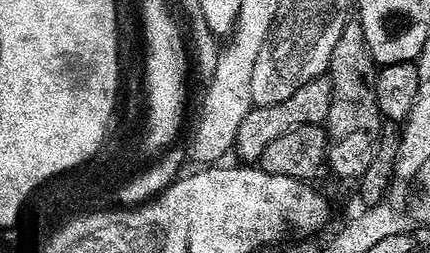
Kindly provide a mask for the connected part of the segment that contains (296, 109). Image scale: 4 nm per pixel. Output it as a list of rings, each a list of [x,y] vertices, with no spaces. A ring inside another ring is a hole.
[[[327,75],[317,79],[309,79],[305,87],[297,87],[289,99],[281,99],[281,103],[272,105],[257,105],[251,108],[249,115],[241,119],[241,127],[237,127],[237,139],[233,149],[237,154],[239,152],[240,162],[255,163],[265,147],[273,143],[273,139],[278,139],[285,135],[285,131],[293,131],[302,125],[323,125],[329,115],[330,99],[333,97],[333,87],[331,78]]]

